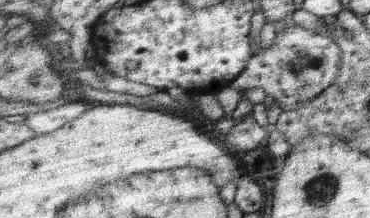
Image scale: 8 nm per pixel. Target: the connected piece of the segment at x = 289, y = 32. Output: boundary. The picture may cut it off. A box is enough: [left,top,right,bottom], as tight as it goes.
[231,24,341,111]

